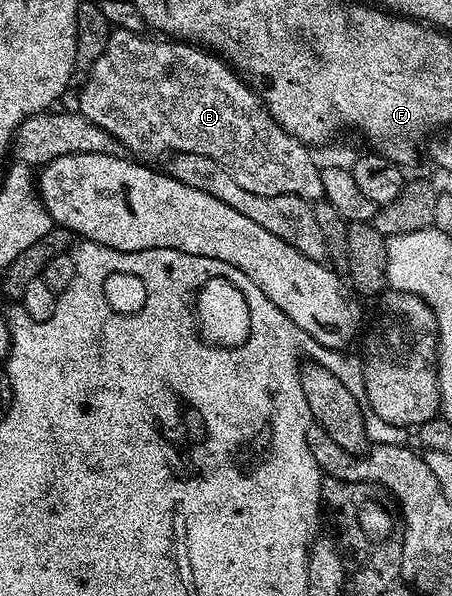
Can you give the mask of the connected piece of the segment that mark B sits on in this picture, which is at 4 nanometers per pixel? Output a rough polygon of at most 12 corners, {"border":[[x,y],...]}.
{"border":[[112,29],[78,113],[132,155],[323,198],[320,163],[222,58]]}

